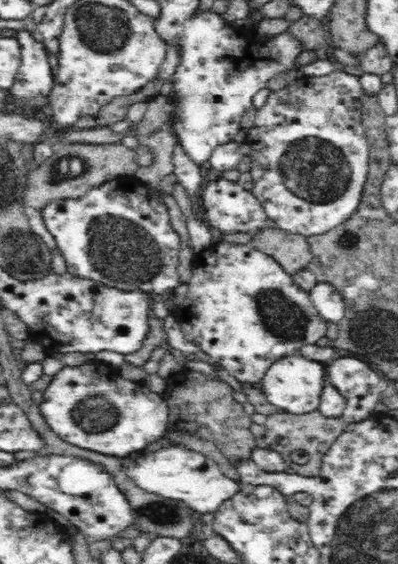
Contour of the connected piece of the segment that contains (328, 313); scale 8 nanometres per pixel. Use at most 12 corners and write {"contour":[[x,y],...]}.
{"contour":[[330,284],[307,291],[323,321],[344,319],[343,297]]}

